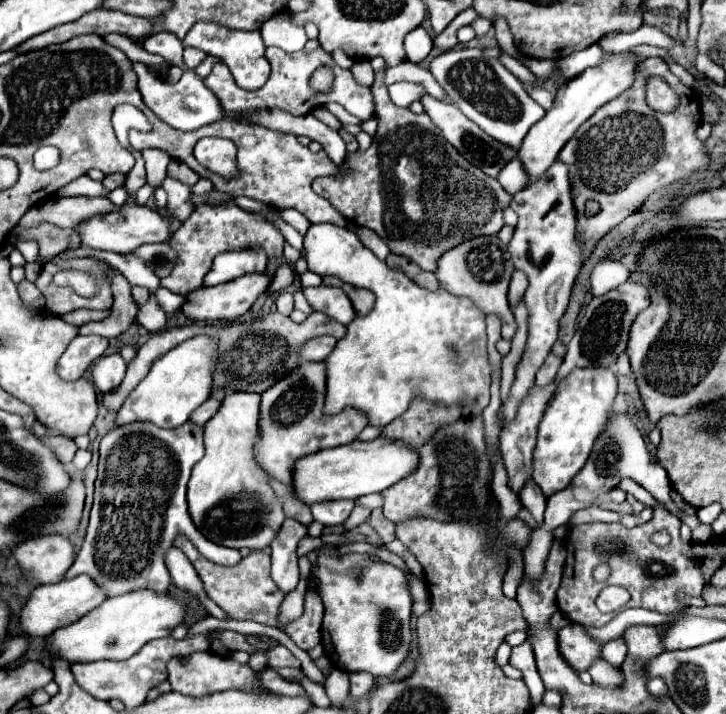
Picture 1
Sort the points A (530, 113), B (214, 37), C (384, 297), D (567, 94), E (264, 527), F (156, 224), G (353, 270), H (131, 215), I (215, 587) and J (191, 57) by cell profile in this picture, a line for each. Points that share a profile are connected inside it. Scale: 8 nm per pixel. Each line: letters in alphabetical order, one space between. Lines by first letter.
A
B
C G
D
E
F H
I
J

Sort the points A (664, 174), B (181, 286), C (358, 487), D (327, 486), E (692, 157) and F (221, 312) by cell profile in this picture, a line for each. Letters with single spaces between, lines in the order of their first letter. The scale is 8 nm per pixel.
A E
B
C D
F

